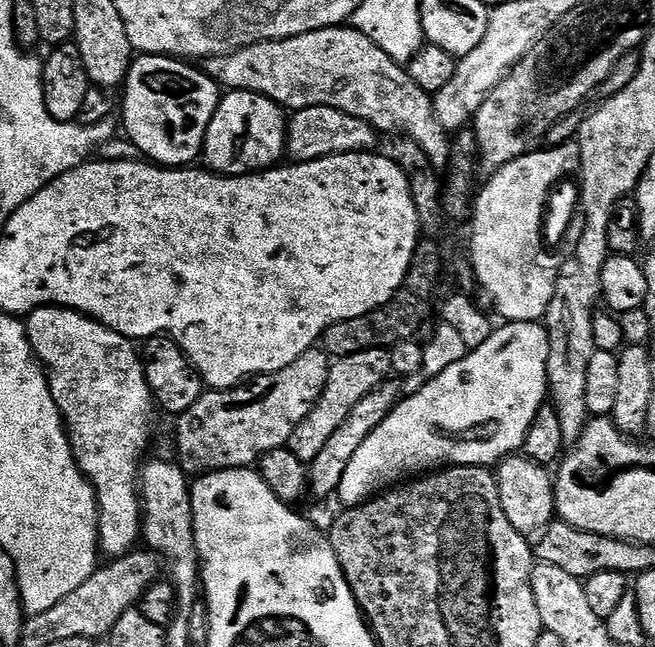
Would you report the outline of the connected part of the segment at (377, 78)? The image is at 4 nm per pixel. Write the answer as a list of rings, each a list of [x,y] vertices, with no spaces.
[[[337,26],[314,30],[310,34],[298,34],[285,40],[258,40],[244,45],[243,48],[234,48],[225,56],[209,56],[203,61],[202,68],[221,89],[262,94],[293,113],[304,107],[326,106],[344,114],[352,114],[372,125],[377,133],[392,132],[388,134],[399,134],[418,142],[418,146],[426,150],[426,158],[430,158],[437,170],[448,167],[452,149],[450,132],[438,122],[433,97],[426,90],[422,90],[422,86],[414,83],[414,78],[410,78],[405,65],[394,62],[394,58],[390,58],[390,54],[386,54],[382,46],[366,38],[366,34],[356,28]]]

